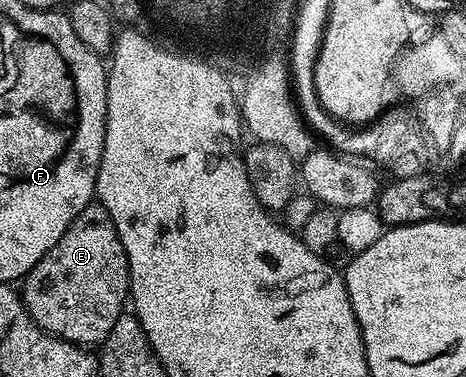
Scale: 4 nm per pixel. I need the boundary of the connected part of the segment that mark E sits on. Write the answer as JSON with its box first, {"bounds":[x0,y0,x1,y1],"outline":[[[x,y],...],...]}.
{"bounds":[21,201,130,349],"outline":[[[93,201],[85,205],[69,229],[61,233],[61,241],[57,241],[57,245],[53,245],[53,249],[49,249],[49,253],[45,253],[45,257],[41,257],[41,261],[37,261],[37,265],[33,265],[33,269],[29,269],[29,273],[23,276],[21,298],[33,322],[48,335],[56,335],[58,339],[91,349],[109,337],[109,329],[113,329],[113,325],[117,325],[117,317],[124,314],[130,286],[127,254],[121,245],[121,237],[117,237],[113,217],[109,217],[105,205]]]}

